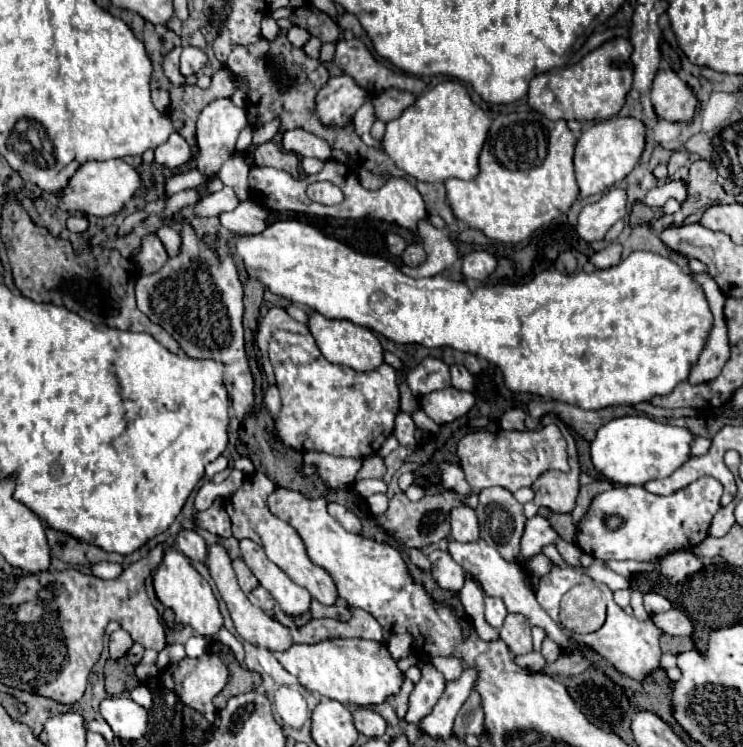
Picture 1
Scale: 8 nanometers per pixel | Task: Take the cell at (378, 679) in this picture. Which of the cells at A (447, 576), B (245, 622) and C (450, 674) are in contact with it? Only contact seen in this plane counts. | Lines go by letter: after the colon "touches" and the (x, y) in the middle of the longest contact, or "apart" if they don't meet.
A: apart
B: touches (285, 649)
C: apart

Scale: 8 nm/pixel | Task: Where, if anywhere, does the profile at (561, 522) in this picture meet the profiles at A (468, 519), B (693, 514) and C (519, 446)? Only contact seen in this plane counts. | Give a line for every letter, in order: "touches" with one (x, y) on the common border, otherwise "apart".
A: apart
B: touches (575, 532)
C: apart

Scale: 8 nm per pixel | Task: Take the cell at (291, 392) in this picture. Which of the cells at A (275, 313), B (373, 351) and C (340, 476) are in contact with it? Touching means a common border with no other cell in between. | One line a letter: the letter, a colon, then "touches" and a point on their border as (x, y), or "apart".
A: touches (268, 348)
B: touches (339, 364)
C: touches (334, 454)

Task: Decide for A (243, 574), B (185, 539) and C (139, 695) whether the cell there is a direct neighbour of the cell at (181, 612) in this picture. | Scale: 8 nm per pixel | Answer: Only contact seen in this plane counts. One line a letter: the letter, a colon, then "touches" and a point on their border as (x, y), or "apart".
A: apart
B: touches (181, 552)
C: apart

